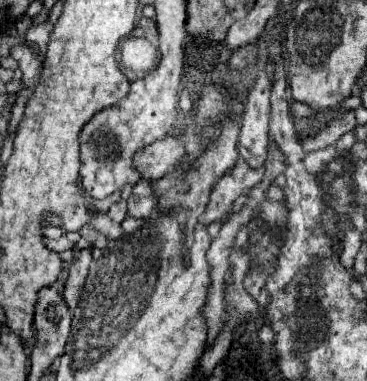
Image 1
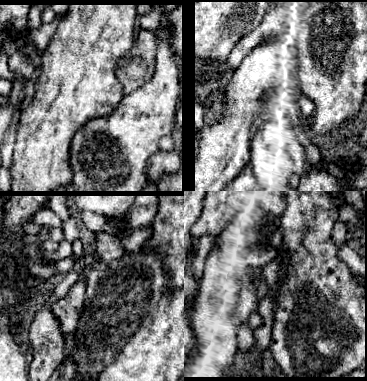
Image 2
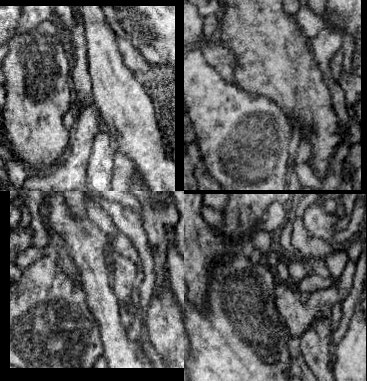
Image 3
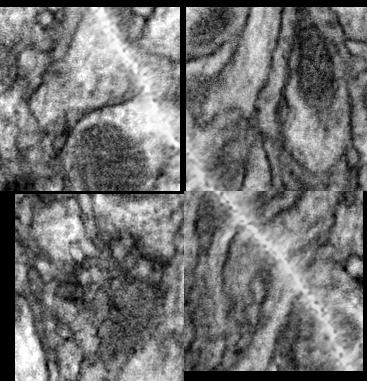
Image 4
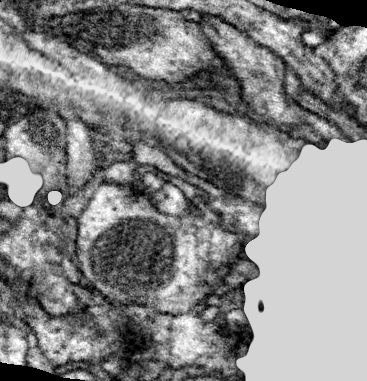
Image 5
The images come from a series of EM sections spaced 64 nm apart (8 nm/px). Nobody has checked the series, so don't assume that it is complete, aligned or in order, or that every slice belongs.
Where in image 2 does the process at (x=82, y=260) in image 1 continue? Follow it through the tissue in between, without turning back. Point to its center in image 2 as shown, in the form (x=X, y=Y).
(x=68, y=310)

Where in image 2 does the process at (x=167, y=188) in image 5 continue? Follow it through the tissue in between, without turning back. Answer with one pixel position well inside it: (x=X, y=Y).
(x=144, y=210)

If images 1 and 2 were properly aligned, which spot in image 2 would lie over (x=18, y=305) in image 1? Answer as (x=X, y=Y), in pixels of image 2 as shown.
(x=15, y=318)

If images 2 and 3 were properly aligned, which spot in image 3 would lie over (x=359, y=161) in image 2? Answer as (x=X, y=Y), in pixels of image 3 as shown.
(x=11, y=174)

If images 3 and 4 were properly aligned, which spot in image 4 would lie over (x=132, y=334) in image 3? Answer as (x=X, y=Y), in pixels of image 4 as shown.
(x=242, y=343)

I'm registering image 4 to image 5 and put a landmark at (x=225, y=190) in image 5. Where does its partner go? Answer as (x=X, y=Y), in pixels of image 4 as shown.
(x=195, y=220)

